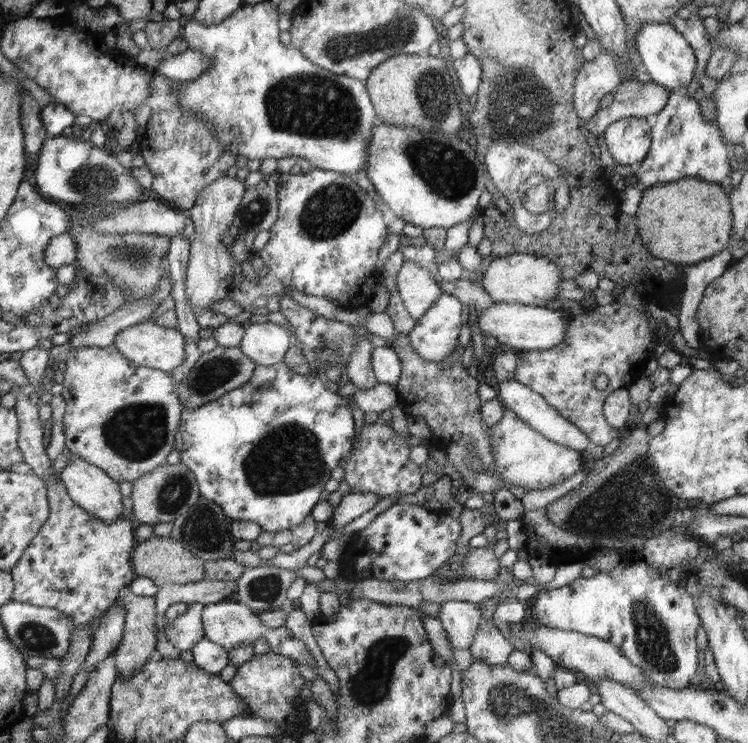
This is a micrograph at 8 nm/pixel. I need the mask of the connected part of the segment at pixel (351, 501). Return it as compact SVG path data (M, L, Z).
M351 491L351 493L342 498L342 501L334 510L330 525L334 525L335 530L340 529L362 516L362 514L372 510L380 500L382 499L373 493L356 493Z

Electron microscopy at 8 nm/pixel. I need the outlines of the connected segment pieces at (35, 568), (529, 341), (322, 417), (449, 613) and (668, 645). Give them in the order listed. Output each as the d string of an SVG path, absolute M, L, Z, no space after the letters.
M61 480L45 483L45 486L48 488L51 508L49 521L33 539L32 545L25 551L25 556L18 562L17 568L9 572L14 579L12 601L42 608L55 608L58 612L63 612L74 623L72 628L74 637L92 626L96 619L102 618L102 615L120 598L121 589L129 586L136 577L132 566L132 553L137 544L133 524L134 514L131 518L120 518L114 524L102 522L70 498L68 488Z
M493 302L478 313L478 325L482 333L493 336L498 342L519 353L523 351L543 351L559 345L565 335L566 323L571 315L564 310L554 310L550 306L530 306L509 302Z
M277 362L276 365L270 366L257 365L252 378L241 385L240 389L231 390L218 397L216 401L206 403L197 409L185 409L181 414L181 424L176 432L174 445L180 450L180 463L193 471L198 487L201 488L201 497L218 504L230 521L254 522L262 527L262 531L278 533L301 525L310 516L311 511L320 501L320 494L325 490L325 484L331 478L330 473L350 455L354 435L354 418L350 405L342 394L329 389L319 372L306 375L295 373L286 363Z
M445 600L441 605L439 620L447 640L453 648L470 649L482 621L480 606L460 600Z
M668 530L647 540L640 559L621 562L610 573L577 577L569 584L551 590L534 589L536 602L532 606L532 620L548 628L578 632L606 640L617 646L632 664L639 666L652 683L676 690L686 688L698 668L696 630L700 626L700 614L697 606L694 606L695 600L686 590L688 570L684 568L684 562L692 563L698 556L700 545L695 540L690 540L690 537Z

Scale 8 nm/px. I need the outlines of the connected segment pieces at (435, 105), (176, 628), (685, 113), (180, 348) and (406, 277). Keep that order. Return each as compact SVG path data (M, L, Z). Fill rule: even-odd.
M408 55L387 58L365 82L370 98L382 123L414 127L421 131L440 130L456 134L462 128L464 116L452 88L452 76L444 60L427 55Z
M187 604L186 614L164 624L165 635L178 650L192 650L205 638L203 604Z
M670 91L667 103L656 116L652 138L648 157L636 166L635 171L645 188L686 177L720 185L724 178L730 176L728 148L720 126L710 126L710 122L704 122L698 102L684 96L684 91Z
M144 321L118 331L113 345L120 350L124 358L137 366L163 370L165 373L176 370L184 360L185 335L177 329L158 326L154 321Z
M404 261L398 272L396 287L407 311L418 320L443 294L436 277L416 261Z

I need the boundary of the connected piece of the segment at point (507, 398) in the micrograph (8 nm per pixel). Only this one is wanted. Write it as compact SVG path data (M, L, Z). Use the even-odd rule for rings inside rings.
M515 378L498 383L498 399L504 407L515 411L518 418L525 419L534 430L541 432L546 438L562 446L579 450L582 453L591 444L583 431L560 416L560 413L553 406L550 406L543 396L534 392L529 386L518 382Z

